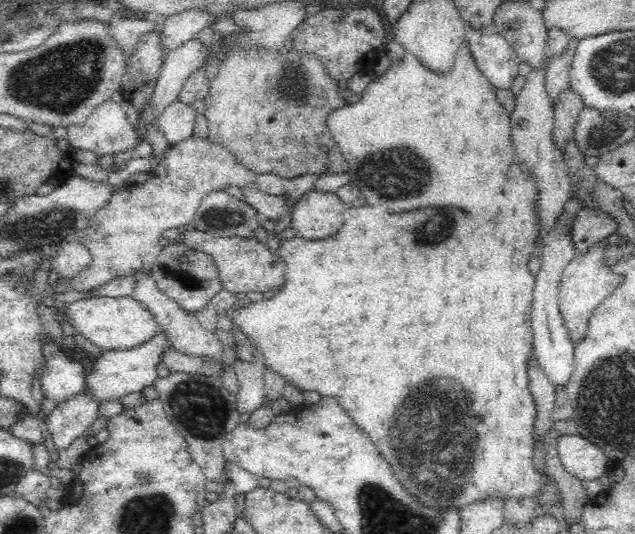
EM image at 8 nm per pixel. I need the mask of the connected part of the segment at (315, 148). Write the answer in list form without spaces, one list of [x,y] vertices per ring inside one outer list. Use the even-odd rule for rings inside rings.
[[[288,44],[281,49],[242,49],[239,45],[237,49],[224,51],[219,58],[218,72],[204,98],[204,117],[211,142],[225,147],[252,175],[274,173],[293,179],[306,173],[320,174],[327,169],[333,174],[347,171],[347,162],[329,133],[326,120],[333,110],[345,106],[346,94],[342,84],[327,73],[319,57],[312,51],[297,51]]]

